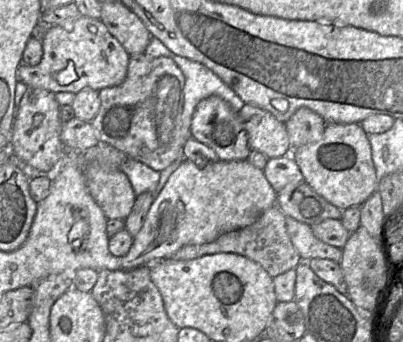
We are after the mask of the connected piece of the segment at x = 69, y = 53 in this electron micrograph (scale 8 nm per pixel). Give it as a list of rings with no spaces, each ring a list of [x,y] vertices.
[[[80,16],[71,25],[52,25],[43,35],[41,43],[43,56],[40,63],[36,66],[22,63],[17,69],[18,79],[29,88],[45,89],[53,93],[77,94],[85,88],[99,91],[103,88],[118,86],[126,79],[130,55],[100,19]]]

